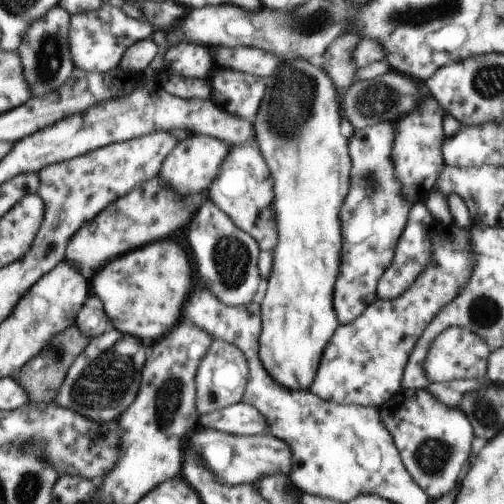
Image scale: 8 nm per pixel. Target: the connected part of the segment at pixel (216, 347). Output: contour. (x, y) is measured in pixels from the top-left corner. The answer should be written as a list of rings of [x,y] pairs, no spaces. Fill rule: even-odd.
[[[214,339],[195,375],[197,412],[202,416],[240,403],[247,383],[248,366],[242,352],[232,344]]]

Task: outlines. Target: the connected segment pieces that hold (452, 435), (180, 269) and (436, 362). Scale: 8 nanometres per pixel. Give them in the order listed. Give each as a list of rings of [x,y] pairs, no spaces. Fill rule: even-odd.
[[[425,389],[403,390],[379,408],[385,428],[393,436],[400,459],[414,483],[430,500],[440,499],[456,486],[460,470],[471,458],[472,426],[463,411],[448,409]]]
[[[158,240],[112,260],[91,278],[90,284],[120,333],[154,338],[156,342],[183,320],[182,306],[192,290],[192,266],[176,242]]]
[[[449,327],[436,336],[429,346],[423,363],[423,372],[430,383],[481,378],[485,376],[490,354],[487,343],[474,331],[463,327]]]

